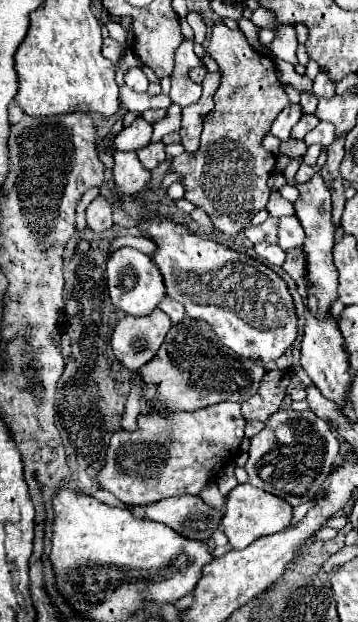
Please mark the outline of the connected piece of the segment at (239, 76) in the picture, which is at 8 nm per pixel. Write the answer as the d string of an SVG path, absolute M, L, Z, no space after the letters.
M217 23L213 27L207 53L211 59L215 59L219 73L221 73L221 83L213 95L215 107L205 115L203 121L203 131L201 131L201 143L197 153L183 153L177 155L171 161L171 169L181 173L183 179L181 183L185 185L185 199L191 201L193 205L201 207L207 211L211 217L213 225L227 233L227 235L237 235L251 223L251 209L265 209L271 189L267 187L267 179L275 169L277 157L261 147L263 137L269 133L271 123L275 117L283 111L285 105L289 105L289 97L283 91L283 85L279 83L275 75L275 61L271 57L265 57L257 53L255 49L249 47L245 41L245 35L241 31L231 31L225 23Z

